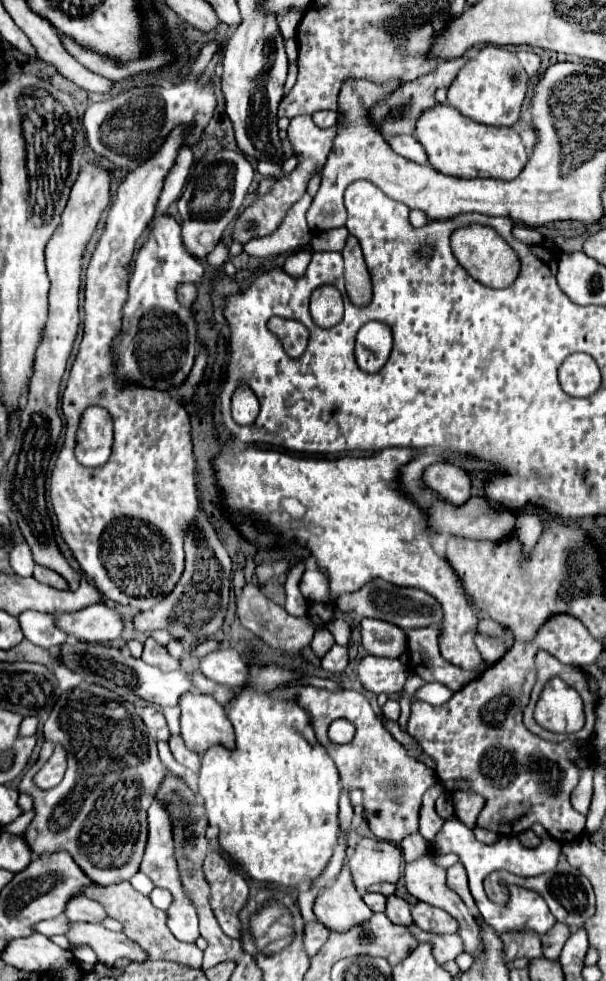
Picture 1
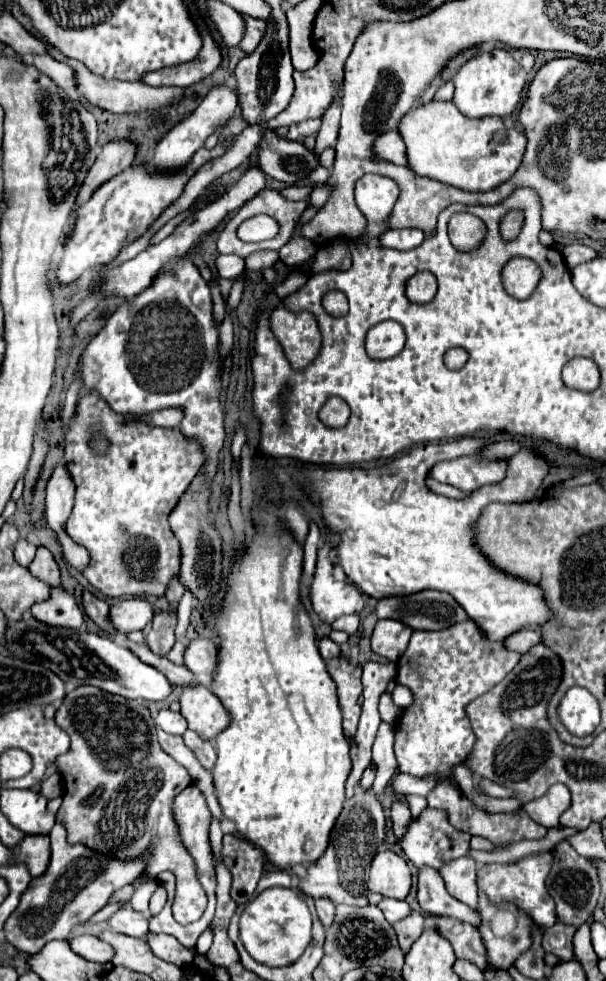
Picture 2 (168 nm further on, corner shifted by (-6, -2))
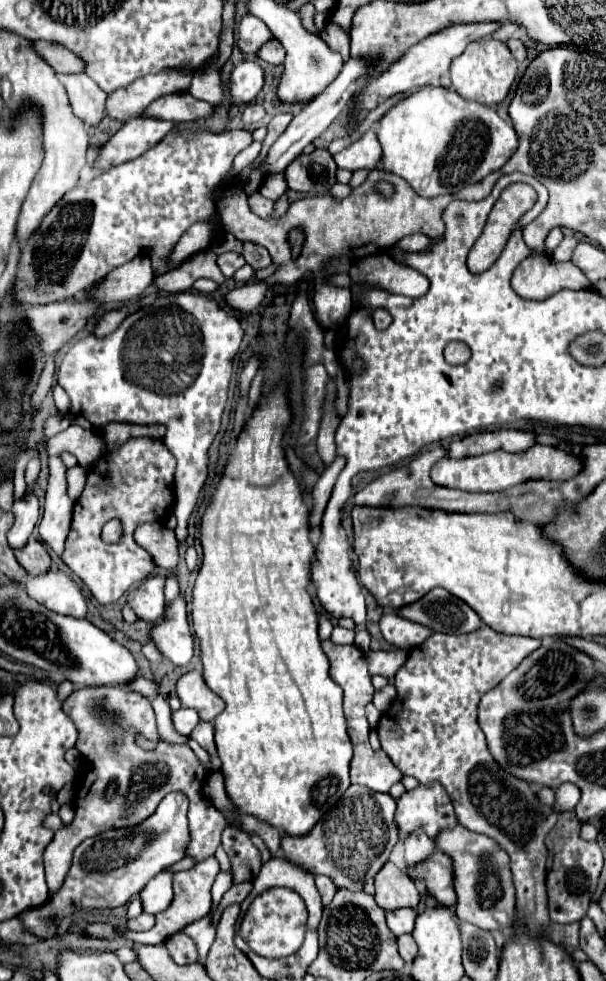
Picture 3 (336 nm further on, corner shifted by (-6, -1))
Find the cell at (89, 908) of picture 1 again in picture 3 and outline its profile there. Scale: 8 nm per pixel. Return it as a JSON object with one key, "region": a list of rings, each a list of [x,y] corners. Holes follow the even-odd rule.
{"region":[[[142,913],[142,915],[136,917],[136,919],[128,919],[128,929],[132,929],[132,931],[148,931],[148,929],[154,927],[154,923],[156,923],[154,915]]]}

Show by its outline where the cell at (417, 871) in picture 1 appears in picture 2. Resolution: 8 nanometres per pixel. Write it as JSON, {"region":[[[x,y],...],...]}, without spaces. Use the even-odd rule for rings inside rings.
{"region":[[[426,808],[418,820],[410,822],[408,832],[404,834],[404,838],[400,840],[404,854],[408,856],[408,860],[414,864],[416,870],[422,868],[434,868],[440,870],[442,864],[446,864],[448,860],[454,860],[456,854],[468,854],[470,848],[470,834],[468,832],[460,832],[456,828],[452,828],[446,820],[446,814],[440,810],[432,810]]]}

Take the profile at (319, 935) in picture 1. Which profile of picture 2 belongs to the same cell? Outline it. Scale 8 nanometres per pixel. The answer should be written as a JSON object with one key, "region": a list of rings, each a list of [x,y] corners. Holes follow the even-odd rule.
{"region":[[[326,898],[316,900],[316,912],[318,912],[318,918],[320,918],[322,926],[328,930],[332,926],[332,922],[334,922],[334,904],[330,900],[326,900]]]}

